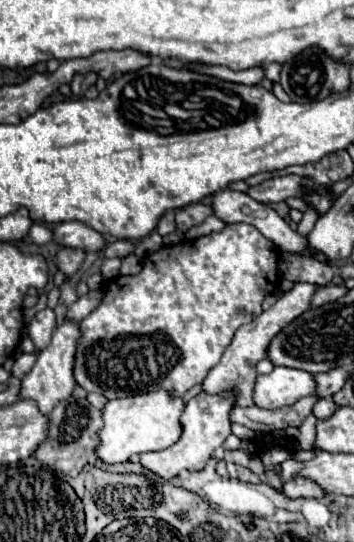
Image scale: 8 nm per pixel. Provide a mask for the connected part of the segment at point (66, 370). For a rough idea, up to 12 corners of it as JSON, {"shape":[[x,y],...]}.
{"shape":[[78,322],[54,330],[22,378],[20,398],[42,414],[76,386]]}

